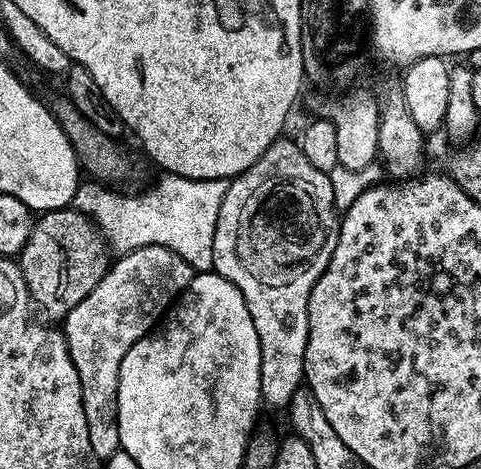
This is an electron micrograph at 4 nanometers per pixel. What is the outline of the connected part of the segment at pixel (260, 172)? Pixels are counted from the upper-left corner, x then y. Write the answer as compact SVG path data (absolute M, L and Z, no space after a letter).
M277 139L274 144L267 146L263 154L245 172L240 172L229 181L229 189L223 198L223 206L219 206L219 222L215 226L215 242L213 243L213 267L223 278L227 278L243 294L247 302L247 310L251 310L251 322L255 322L255 334L259 334L259 358L261 359L261 398L264 407L288 409L292 395L302 388L305 378L305 355L307 354L307 338L309 337L309 299L315 282L327 270L331 262L331 254L335 254L337 245L337 230L339 227L339 209L333 202L333 191L329 181L329 173L321 172L307 158L304 147L293 140Z

